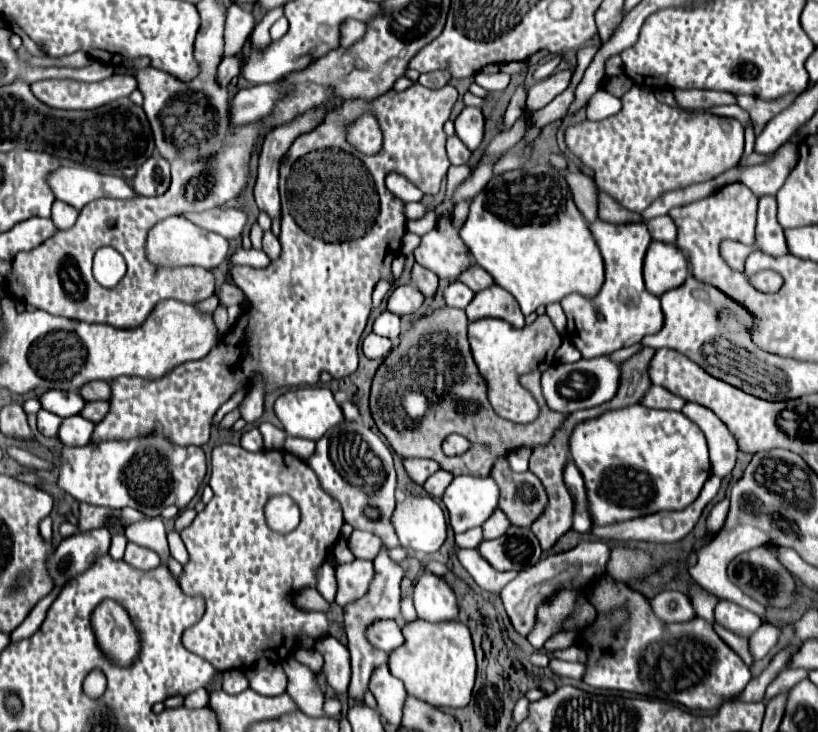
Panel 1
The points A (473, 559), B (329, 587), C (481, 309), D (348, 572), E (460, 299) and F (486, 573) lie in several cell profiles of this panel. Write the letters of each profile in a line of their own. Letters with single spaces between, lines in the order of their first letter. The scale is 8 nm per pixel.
A F
B
C
D
E

